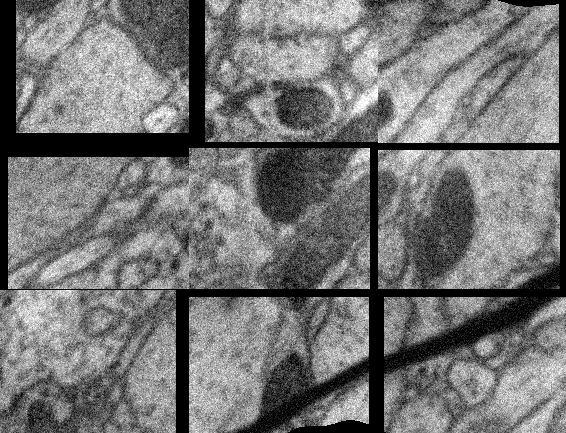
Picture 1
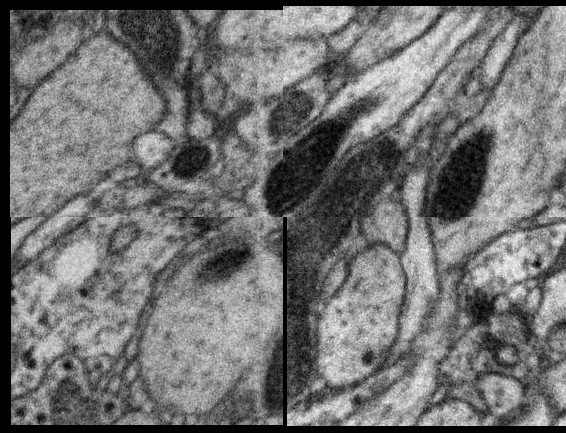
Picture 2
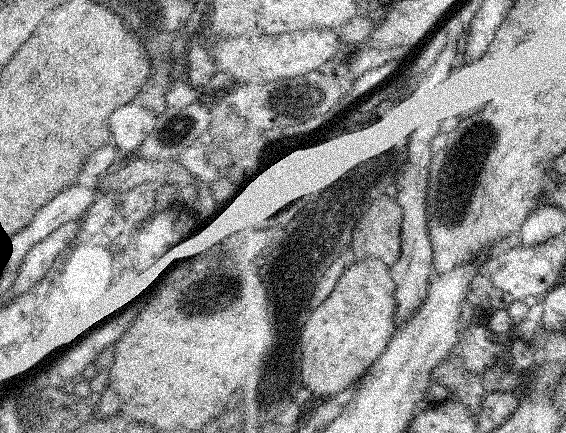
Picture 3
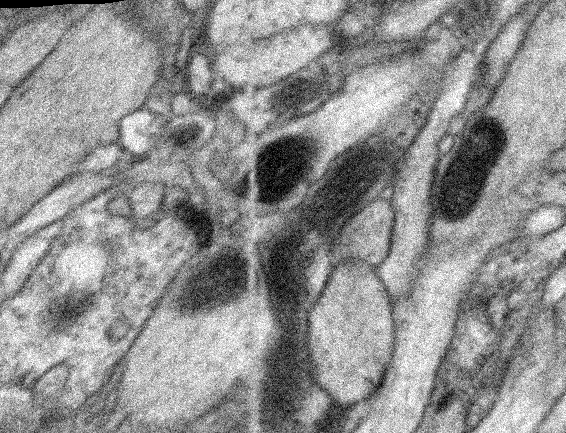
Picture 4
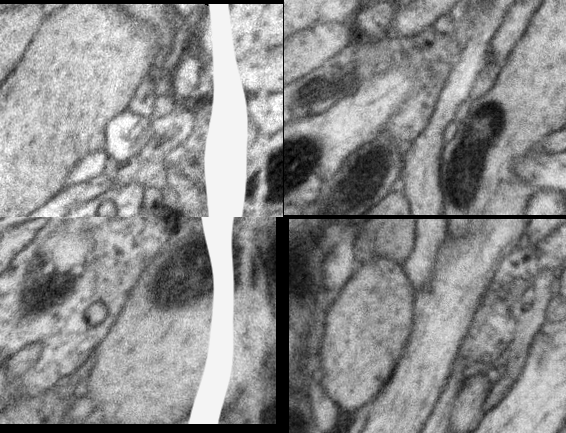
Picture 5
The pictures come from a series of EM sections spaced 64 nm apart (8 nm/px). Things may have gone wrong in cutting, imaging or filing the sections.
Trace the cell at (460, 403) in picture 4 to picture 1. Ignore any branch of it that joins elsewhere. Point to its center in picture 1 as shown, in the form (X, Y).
(425, 423)

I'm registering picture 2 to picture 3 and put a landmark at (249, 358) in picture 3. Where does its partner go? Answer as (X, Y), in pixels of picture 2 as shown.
(260, 341)

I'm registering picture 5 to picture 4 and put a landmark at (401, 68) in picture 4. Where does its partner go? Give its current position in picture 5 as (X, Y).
(412, 63)

